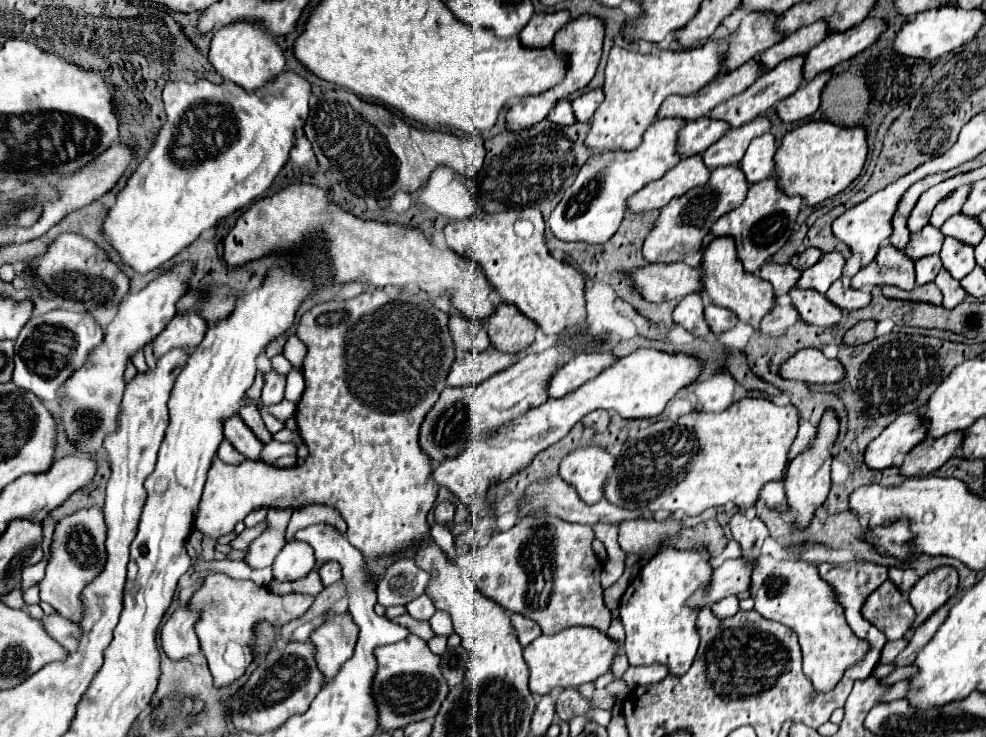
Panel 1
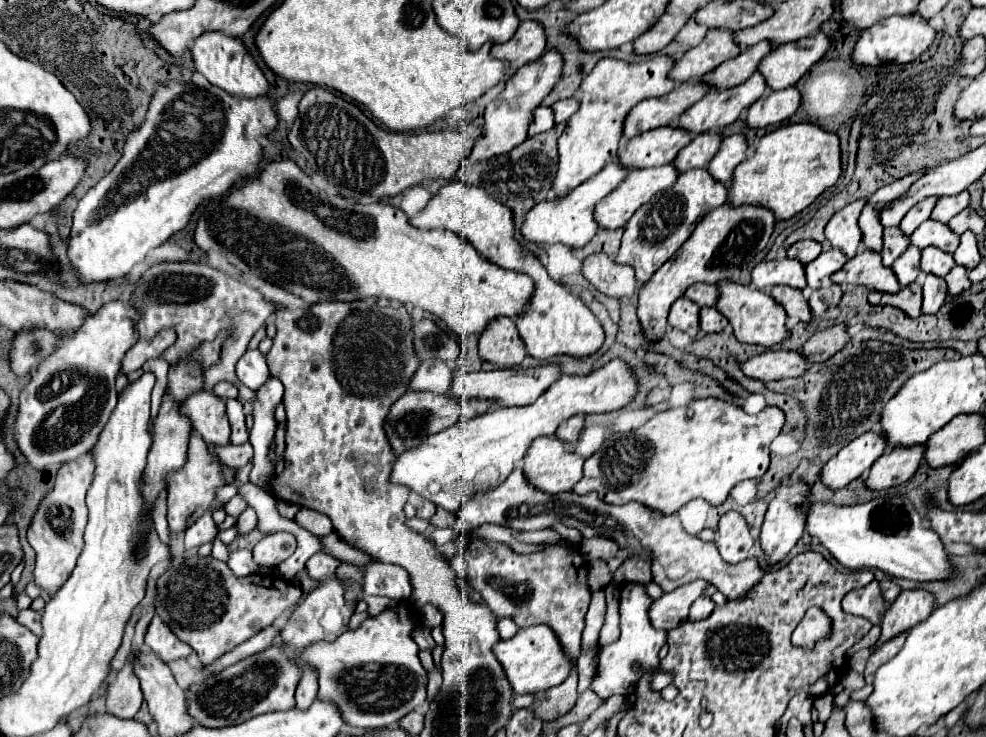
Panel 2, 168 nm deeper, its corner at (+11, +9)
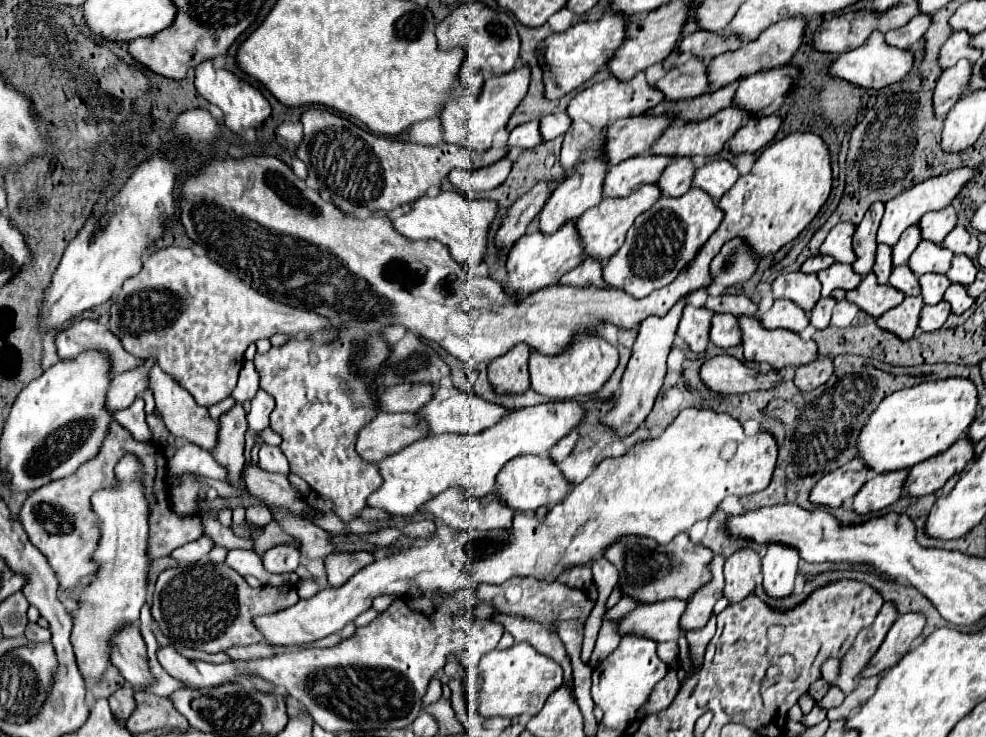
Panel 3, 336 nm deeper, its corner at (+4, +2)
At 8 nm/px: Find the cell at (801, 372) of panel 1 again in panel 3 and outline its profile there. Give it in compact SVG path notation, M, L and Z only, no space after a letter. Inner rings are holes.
M719 355L705 361L699 369L699 379L707 385L707 389L723 395L749 393L761 387L775 387L783 379L781 373L757 373L729 355Z

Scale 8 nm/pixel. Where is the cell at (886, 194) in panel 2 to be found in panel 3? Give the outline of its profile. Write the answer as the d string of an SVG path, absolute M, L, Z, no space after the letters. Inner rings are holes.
M873 203L869 207L869 211L865 213L863 221L859 223L859 227L855 229L853 251L857 255L857 261L853 263L853 269L859 275L871 273L873 261L875 261L875 249L877 249L875 233L877 233L877 227L881 223L881 217L883 217L883 207L885 207L883 203Z

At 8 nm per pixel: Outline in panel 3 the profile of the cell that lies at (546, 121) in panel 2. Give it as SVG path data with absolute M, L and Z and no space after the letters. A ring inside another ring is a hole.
M529 121L529 123L515 127L507 139L509 147L519 147L519 149L533 149L539 143L541 143L539 121Z

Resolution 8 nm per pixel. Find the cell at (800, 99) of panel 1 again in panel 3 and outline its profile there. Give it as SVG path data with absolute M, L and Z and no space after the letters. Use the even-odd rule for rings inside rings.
M769 115L769 117L749 117L741 129L731 137L729 149L737 157L741 153L757 153L761 151L777 133L781 125L779 115Z

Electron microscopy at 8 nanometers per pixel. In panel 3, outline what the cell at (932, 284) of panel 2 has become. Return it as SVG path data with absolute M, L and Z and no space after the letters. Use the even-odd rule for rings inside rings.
M945 301L929 307L929 305L923 305L921 309L921 319L919 319L919 329L921 331L937 331L943 327L943 323L947 321L951 313L951 307L947 307Z

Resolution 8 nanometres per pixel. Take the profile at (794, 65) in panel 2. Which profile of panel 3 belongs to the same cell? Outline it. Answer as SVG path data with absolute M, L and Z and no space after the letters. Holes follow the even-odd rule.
M789 65L751 75L739 83L733 95L733 105L755 117L777 113L793 85L793 79L799 79L799 71Z

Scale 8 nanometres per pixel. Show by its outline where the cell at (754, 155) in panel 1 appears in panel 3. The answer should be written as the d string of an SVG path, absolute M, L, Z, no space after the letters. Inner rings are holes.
M713 159L695 171L695 181L691 183L691 189L701 189L717 201L731 189L737 177L739 175L733 163Z

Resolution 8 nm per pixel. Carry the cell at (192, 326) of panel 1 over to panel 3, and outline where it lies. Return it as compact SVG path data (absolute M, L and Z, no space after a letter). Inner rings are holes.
M147 359L143 367L117 375L107 389L107 411L115 413L127 409L135 397L147 389L147 371L155 365L155 359Z

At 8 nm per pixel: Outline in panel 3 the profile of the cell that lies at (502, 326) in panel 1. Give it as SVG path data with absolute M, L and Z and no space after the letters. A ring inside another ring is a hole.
M513 347L507 355L489 363L489 383L499 395L521 395L529 383L529 347Z

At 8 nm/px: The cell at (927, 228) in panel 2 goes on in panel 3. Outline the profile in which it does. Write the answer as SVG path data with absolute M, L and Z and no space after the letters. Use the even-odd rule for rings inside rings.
M921 241L919 247L911 253L907 265L911 267L913 275L921 277L925 273L947 273L951 267L953 253L931 243L931 241Z

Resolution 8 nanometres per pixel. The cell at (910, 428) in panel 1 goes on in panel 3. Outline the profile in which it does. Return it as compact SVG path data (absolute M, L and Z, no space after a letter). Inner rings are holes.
M853 459L819 479L809 493L809 501L813 505L841 507L863 487L869 475L871 471L863 463L859 463L859 459Z

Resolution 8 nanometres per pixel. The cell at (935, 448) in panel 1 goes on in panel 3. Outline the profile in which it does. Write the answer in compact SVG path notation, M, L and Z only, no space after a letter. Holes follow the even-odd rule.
M893 471L893 473L871 477L853 497L851 509L857 515L867 515L871 511L881 511L889 507L893 501L901 497L905 477L907 471Z

